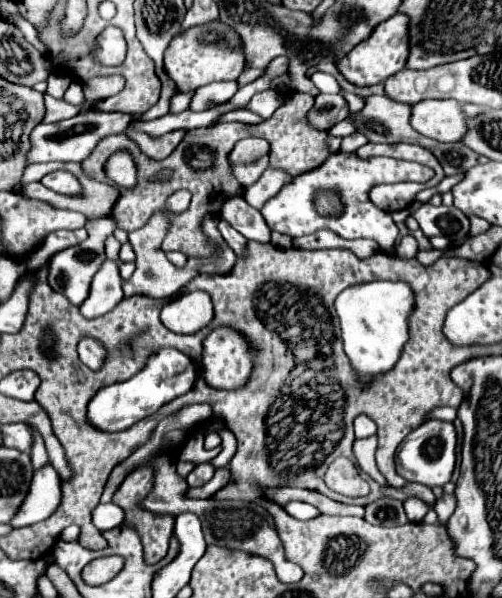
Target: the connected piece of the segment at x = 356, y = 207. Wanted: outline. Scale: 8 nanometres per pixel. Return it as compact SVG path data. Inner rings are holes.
M335 151L321 167L303 173L295 177L295 181L283 191L279 191L271 201L265 203L261 209L267 225L271 231L285 233L289 237L301 237L315 233L319 229L331 229L337 235L345 239L373 239L379 243L381 251L391 253L399 235L399 229L395 221L391 219L389 213L381 211L369 201L369 189L375 183L393 183L393 181L427 181L431 179L433 171L425 165L413 163L413 161L397 161L397 159L387 159L387 157L373 157L373 159L359 159L355 153L341 153ZM331 189L339 195L343 203L343 215L339 217L323 217L315 211L315 193Z

